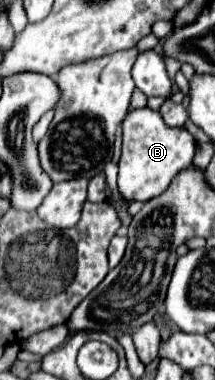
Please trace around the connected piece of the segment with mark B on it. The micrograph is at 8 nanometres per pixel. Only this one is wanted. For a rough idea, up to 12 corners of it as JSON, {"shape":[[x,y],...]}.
{"shape":[[159,111],[123,121],[117,179],[127,201],[149,201],[191,165],[195,139]]}

